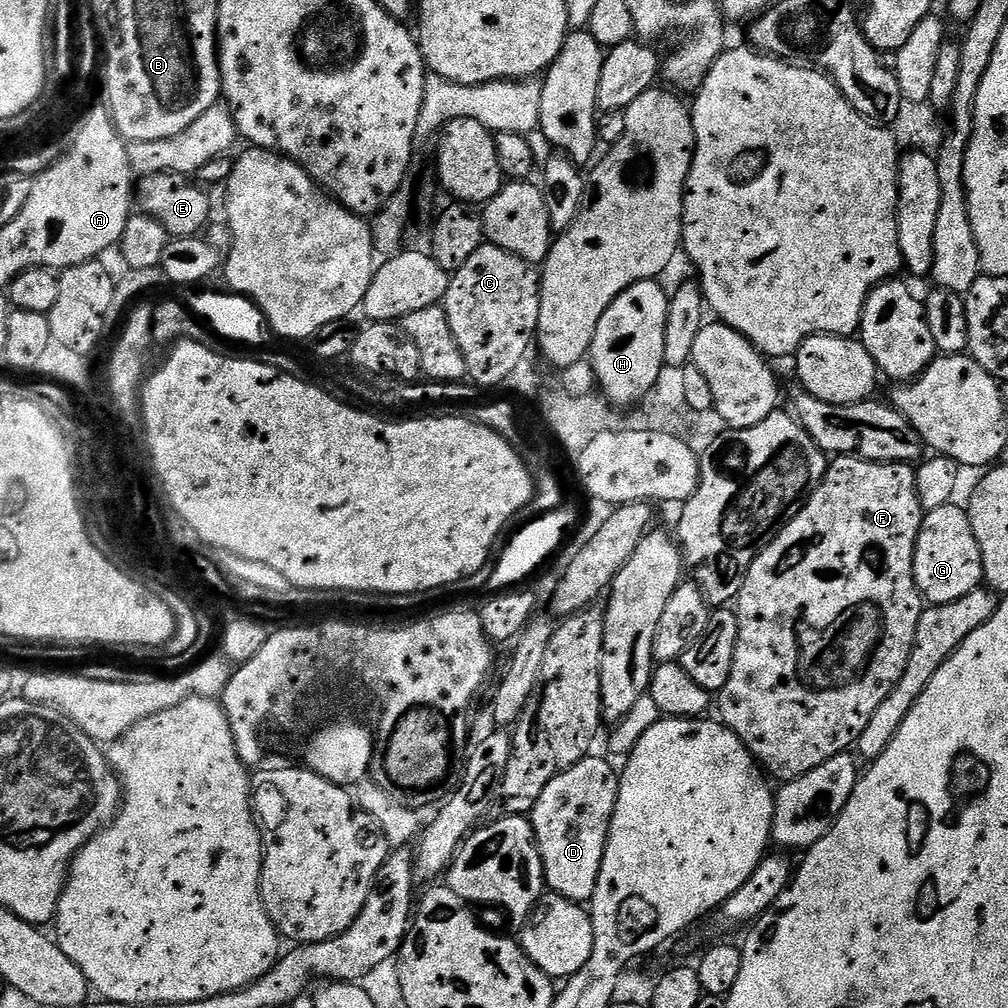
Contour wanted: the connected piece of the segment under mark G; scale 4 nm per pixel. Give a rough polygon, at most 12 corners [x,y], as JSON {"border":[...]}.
{"border":[[967,511],[924,513],[914,550],[921,597],[935,606],[985,583]]}

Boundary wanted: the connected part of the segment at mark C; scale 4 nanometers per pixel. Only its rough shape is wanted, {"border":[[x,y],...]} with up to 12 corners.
{"border":[[487,242],[442,307],[469,381],[501,387],[530,352],[540,277]]}

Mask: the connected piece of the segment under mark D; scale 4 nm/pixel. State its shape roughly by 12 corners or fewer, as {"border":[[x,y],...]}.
{"border":[[596,754],[530,813],[544,878],[587,905],[620,777]]}

